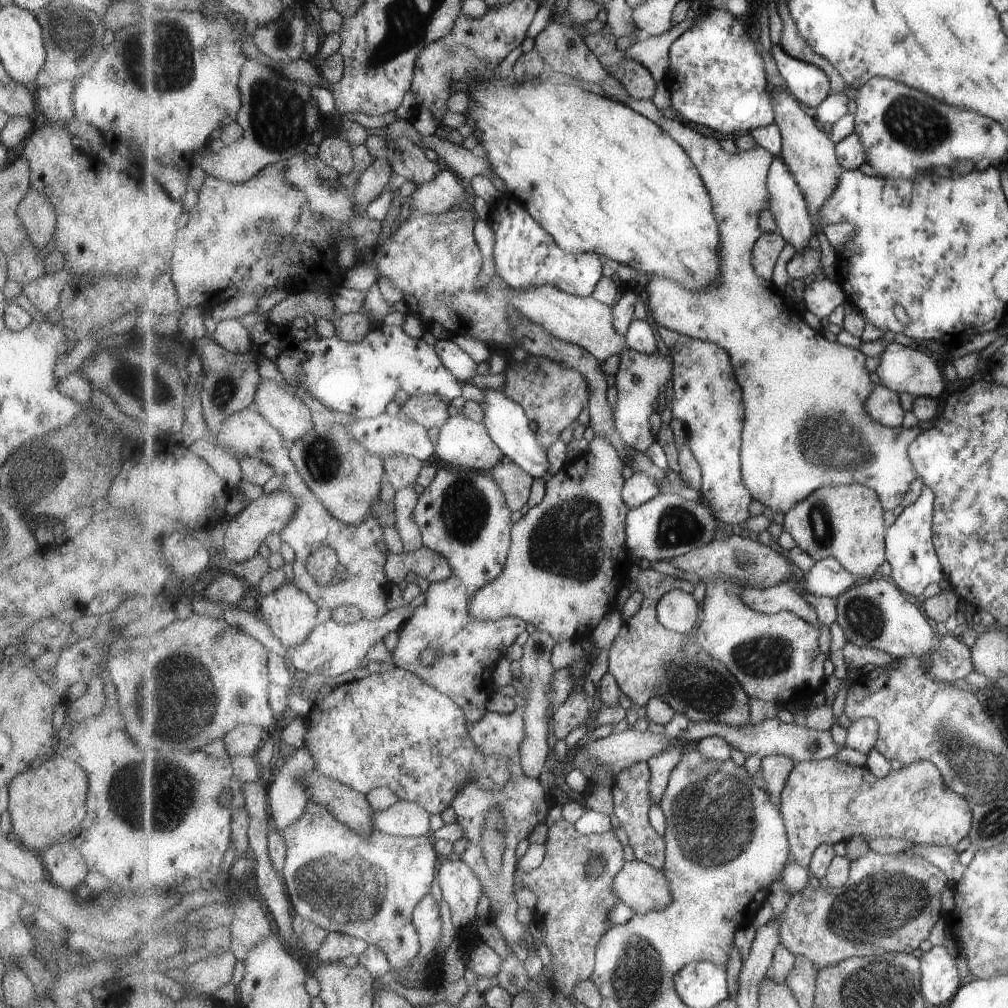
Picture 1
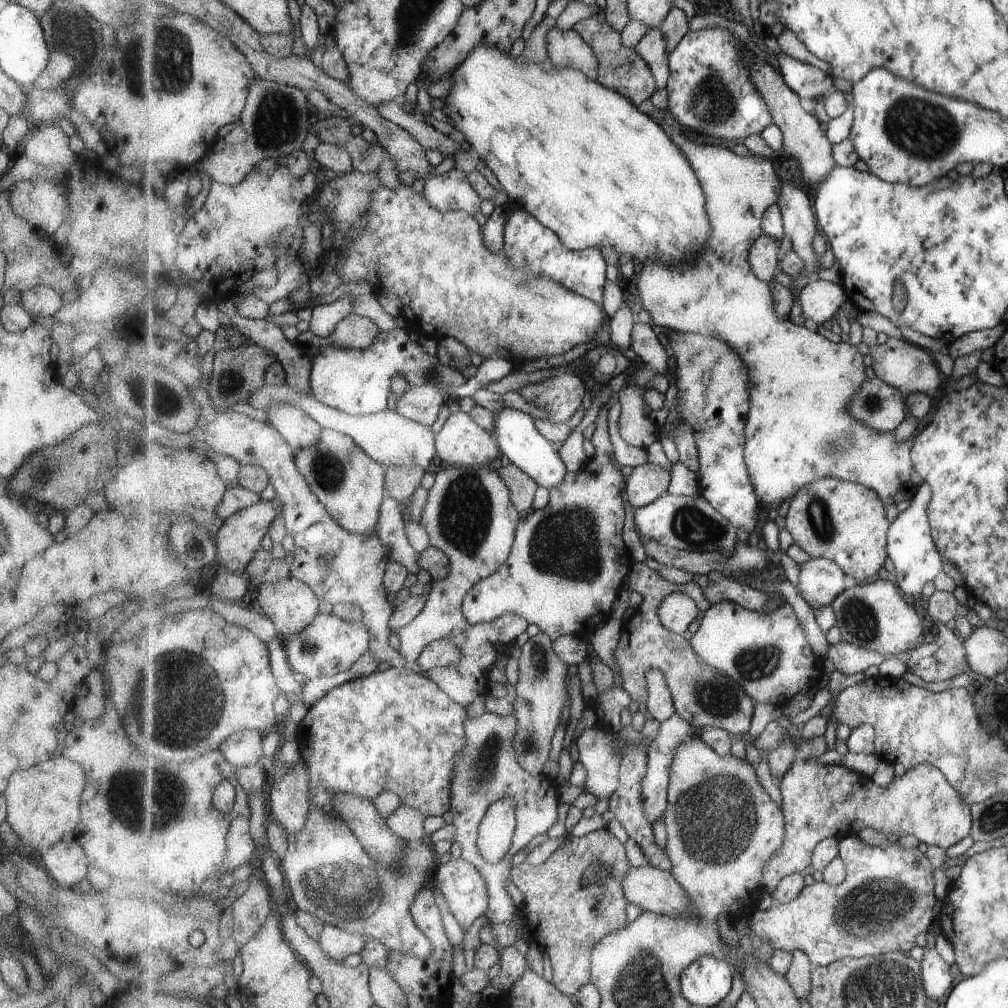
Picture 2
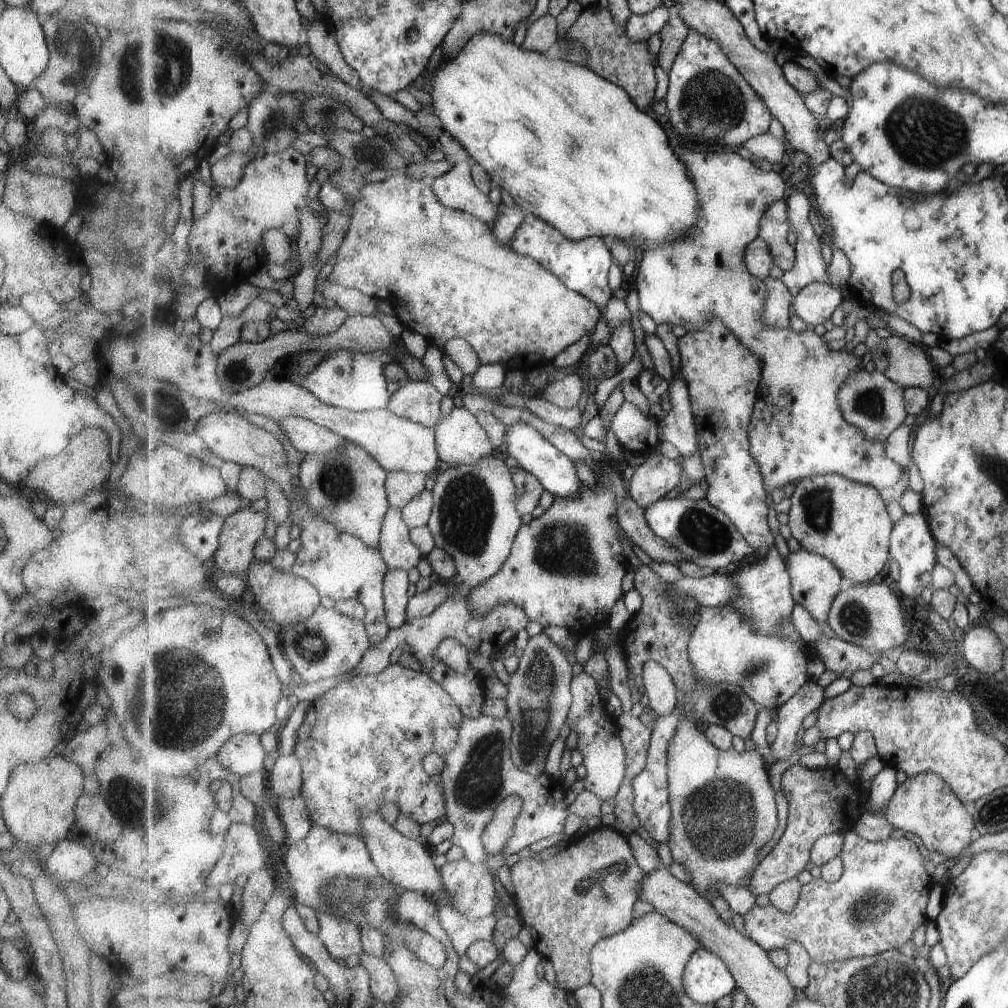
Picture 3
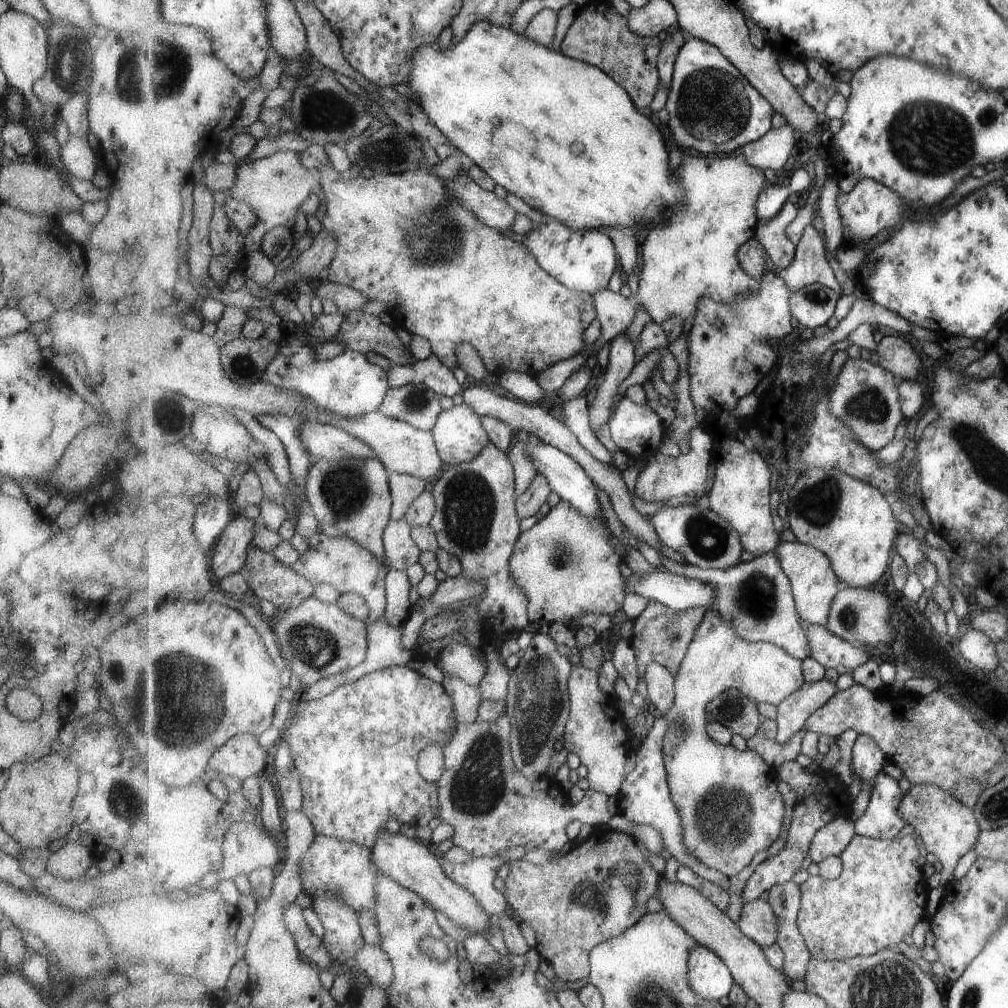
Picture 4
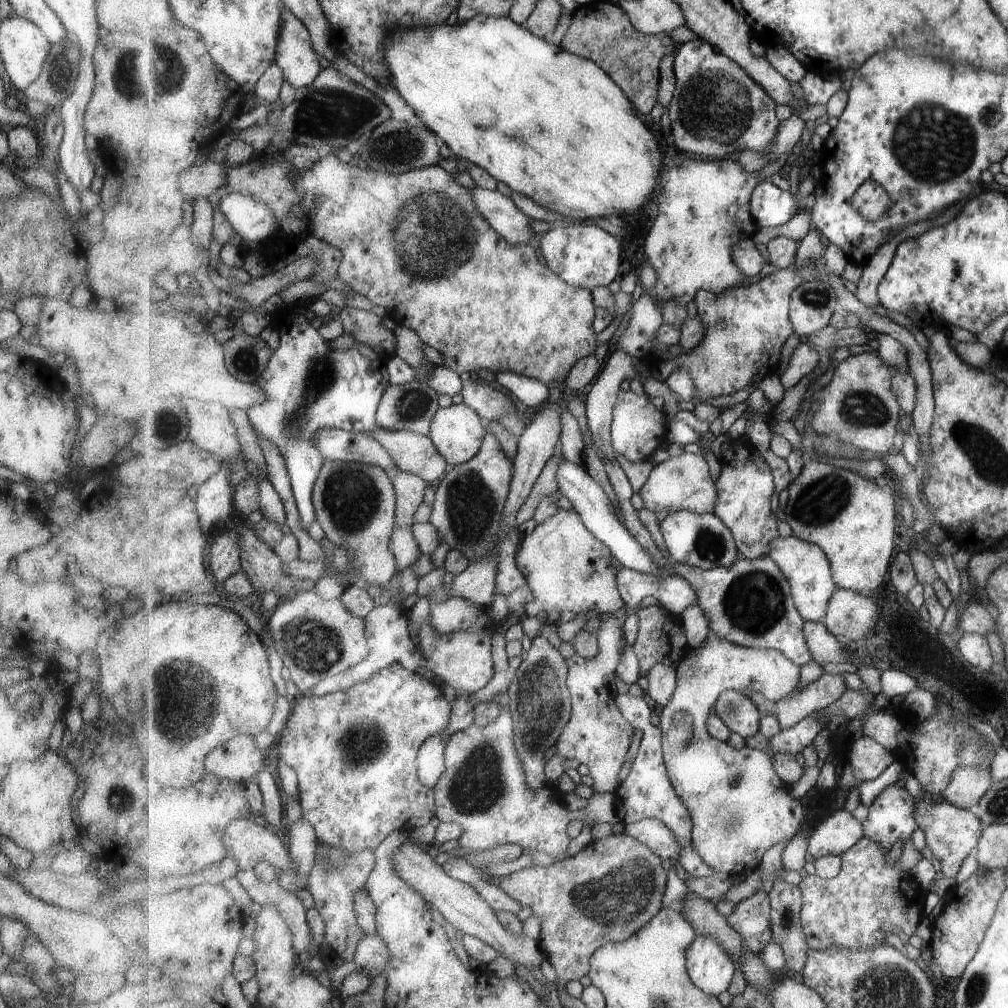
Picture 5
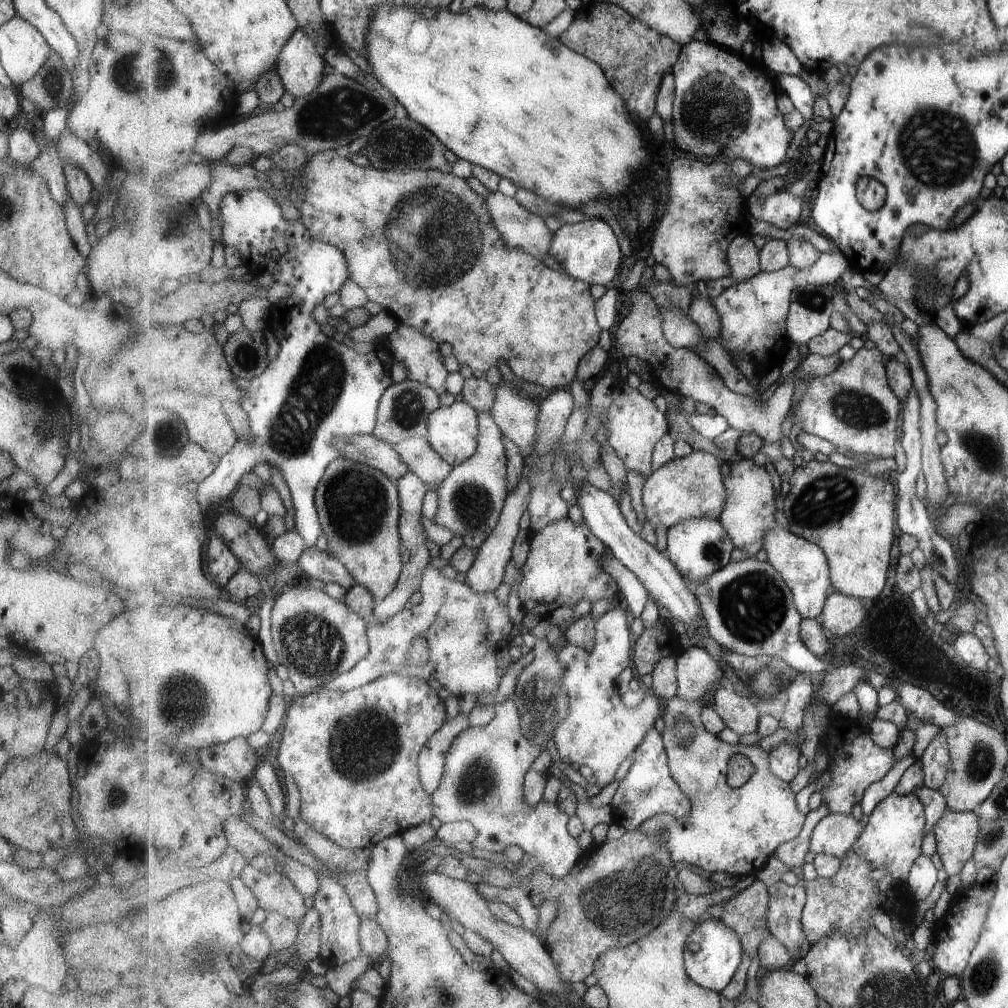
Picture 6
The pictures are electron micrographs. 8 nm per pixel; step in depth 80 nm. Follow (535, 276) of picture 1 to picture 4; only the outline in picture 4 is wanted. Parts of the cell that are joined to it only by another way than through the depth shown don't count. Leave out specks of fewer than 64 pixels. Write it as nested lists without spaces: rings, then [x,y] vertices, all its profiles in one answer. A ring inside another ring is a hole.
[[[546,217],[520,241],[529,249],[549,274],[560,279],[570,289],[596,295],[609,288],[609,280],[617,268],[617,254],[613,240],[597,229],[573,230],[557,219]]]

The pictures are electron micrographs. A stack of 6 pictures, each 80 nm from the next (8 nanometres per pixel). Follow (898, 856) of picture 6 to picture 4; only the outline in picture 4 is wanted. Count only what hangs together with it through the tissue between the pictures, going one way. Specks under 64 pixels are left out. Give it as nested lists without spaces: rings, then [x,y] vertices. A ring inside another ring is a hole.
[[[881,771],[875,778],[867,809],[854,822],[856,834],[874,839],[895,838],[908,824],[900,815],[904,794],[899,782]]]

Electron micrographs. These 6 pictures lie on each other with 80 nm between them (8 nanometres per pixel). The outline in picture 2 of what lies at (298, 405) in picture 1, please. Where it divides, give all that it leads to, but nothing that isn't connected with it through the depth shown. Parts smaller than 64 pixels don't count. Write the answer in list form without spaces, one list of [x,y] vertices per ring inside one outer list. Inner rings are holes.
[[[290,404],[279,405],[267,409],[266,416],[295,451],[320,441],[322,426],[302,408]]]

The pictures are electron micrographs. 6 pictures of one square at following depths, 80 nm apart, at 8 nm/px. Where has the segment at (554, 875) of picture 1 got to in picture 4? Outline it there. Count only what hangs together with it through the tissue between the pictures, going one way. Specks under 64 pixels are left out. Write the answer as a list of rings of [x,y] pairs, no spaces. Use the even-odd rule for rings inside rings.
[[[604,828],[556,860],[542,864],[533,864],[524,859],[509,862],[509,875],[503,880],[508,904],[517,912],[521,922],[526,922],[534,930],[540,955],[560,980],[589,982],[593,948],[628,931],[648,913],[645,904],[656,896],[664,874],[655,872],[645,856],[637,848],[632,835]]]

